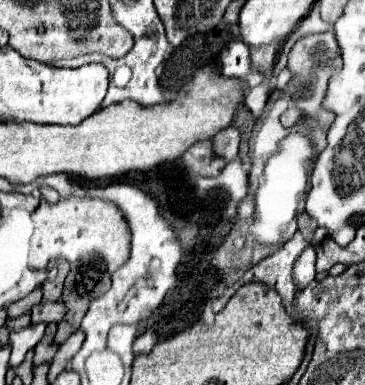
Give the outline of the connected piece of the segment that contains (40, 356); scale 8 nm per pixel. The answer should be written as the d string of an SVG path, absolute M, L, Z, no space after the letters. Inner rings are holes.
M49 324L49 326L47 326L43 340L41 340L39 346L35 348L35 356L33 356L33 364L35 364L35 366L53 360L53 356L55 356L55 352L57 352L57 346L53 344L55 330L57 330L57 324Z

